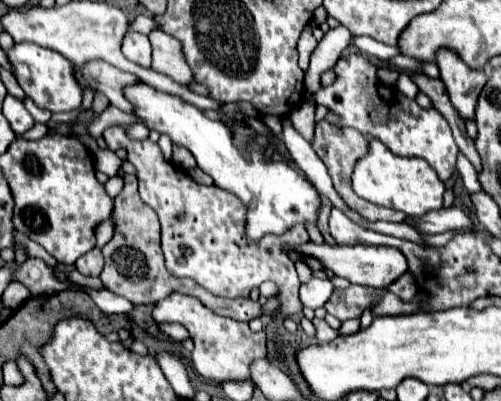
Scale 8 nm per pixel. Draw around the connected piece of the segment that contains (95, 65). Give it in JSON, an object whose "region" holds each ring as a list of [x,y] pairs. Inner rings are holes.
{"region":[[[91,61],[91,65],[85,65],[81,71],[83,71],[83,77],[87,79],[87,83],[95,91],[101,91],[107,95],[111,105],[119,105],[119,109],[123,109],[123,111],[133,111],[133,105],[125,97],[123,89],[125,89],[125,85],[139,83],[139,77],[135,77],[133,73],[125,73],[113,65],[101,63],[101,61]]]}

